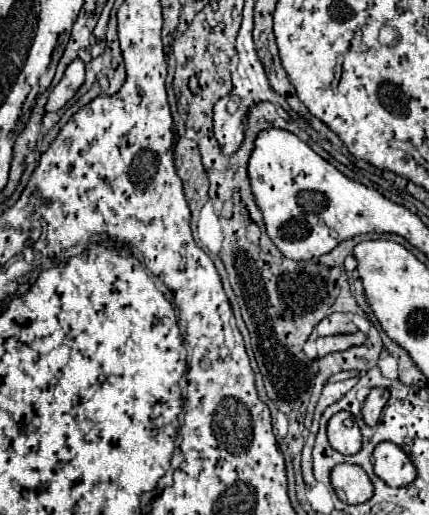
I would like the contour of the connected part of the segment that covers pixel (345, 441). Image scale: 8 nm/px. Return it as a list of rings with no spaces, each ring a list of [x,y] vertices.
[[[349,412],[335,414],[327,424],[329,444],[341,454],[357,454],[361,450],[361,432]]]

